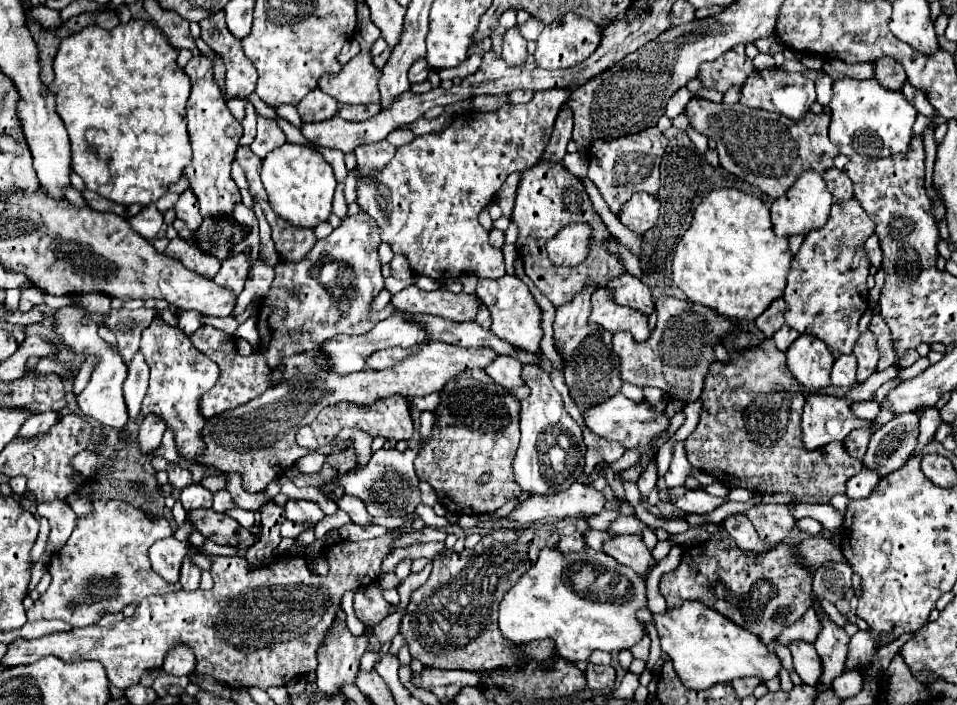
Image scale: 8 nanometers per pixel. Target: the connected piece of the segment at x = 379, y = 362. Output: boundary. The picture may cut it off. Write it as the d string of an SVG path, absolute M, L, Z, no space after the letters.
M400 346L398 348L386 348L386 350L378 350L374 352L368 362L366 362L366 368L374 368L374 370L382 370L382 368L390 368L390 366L396 366L402 358L410 356L410 354L416 354L416 350L422 350L422 346L414 346L414 350L402 350Z

